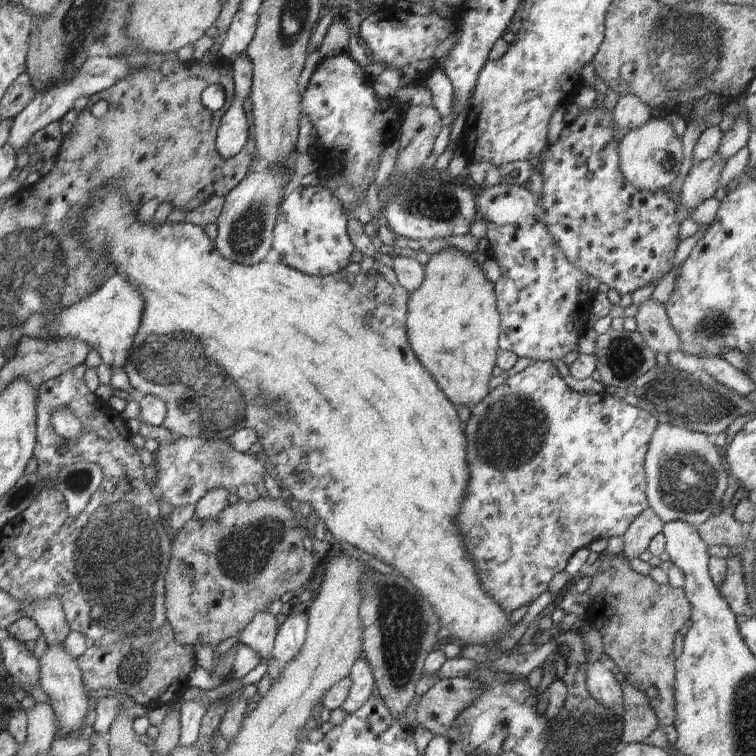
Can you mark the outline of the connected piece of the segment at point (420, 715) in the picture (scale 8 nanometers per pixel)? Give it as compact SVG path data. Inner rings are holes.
M468 677L440 679L430 690L427 690L419 697L415 696L411 700L411 703L414 704L414 710L416 710L416 722L435 736L446 738L454 717L462 709L465 709L480 693L481 684L479 681L470 680Z

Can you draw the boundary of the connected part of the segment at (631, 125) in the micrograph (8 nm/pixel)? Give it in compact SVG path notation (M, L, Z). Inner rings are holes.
M632 93L620 95L613 108L615 123L622 133L642 126L650 117L649 108Z

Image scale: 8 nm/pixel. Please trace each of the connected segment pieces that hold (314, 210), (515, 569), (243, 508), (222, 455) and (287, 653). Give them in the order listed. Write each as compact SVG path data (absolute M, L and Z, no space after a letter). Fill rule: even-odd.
M322 182L315 186L298 187L282 199L273 228L272 248L280 254L280 262L308 276L325 277L344 271L350 264L354 245L347 233L347 214L341 200Z
M534 361L524 370L515 375L510 375L505 382L496 386L484 395L482 402L477 402L472 408L472 414L466 422L464 434L466 434L466 464L468 464L468 488L460 501L458 512L459 533L464 541L465 549L476 566L476 572L481 587L488 595L502 607L506 613L512 613L517 608L529 606L543 592L548 591L549 582L564 571L568 560L580 548L588 546L594 540L600 538L609 539L610 536L622 536L630 526L630 523L644 509L649 507L646 498L647 476L644 470L644 461L648 443L651 441L653 430L659 420L648 411L639 406L628 405L624 399L608 393L586 393L572 391L560 377L560 373L552 361Z
M273 496L262 498L258 497L252 502L237 501L234 504L228 503L216 516L208 520L199 519L194 515L189 521L185 522L181 529L176 530L171 541L171 557L167 566L167 573L164 577L165 583L165 615L171 624L174 638L181 645L193 647L194 644L216 644L221 643L227 638L238 637L238 635L248 626L248 623L256 614L268 611L268 607L274 600L280 600L282 594L302 590L312 576L319 574L320 561L314 556L313 552L304 547L305 532L300 528L296 521L295 513L290 509L286 497Z
M178 437L172 444L159 446L154 454L154 465L157 468L156 486L163 499L174 508L196 504L207 490L222 488L233 490L241 484L255 484L262 478L268 478L266 462L256 460L250 451L241 453L232 449L228 440L203 438L191 439Z
M299 611L286 612L273 644L273 658L284 664L299 653L307 633L307 615Z

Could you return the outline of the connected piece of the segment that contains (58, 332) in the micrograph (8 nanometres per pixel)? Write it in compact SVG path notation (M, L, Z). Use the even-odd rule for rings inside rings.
M118 274L113 275L90 296L64 307L47 324L47 332L52 339L78 339L89 344L110 366L123 367L130 359L133 338L140 328L144 301L128 281Z

